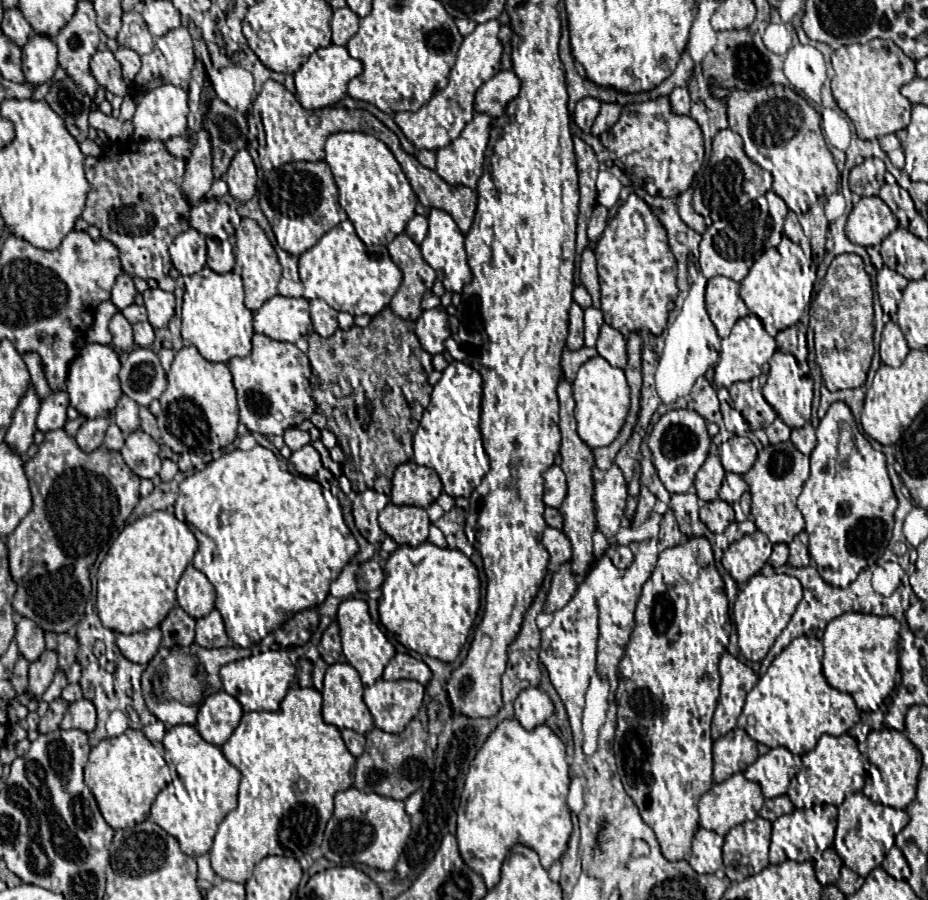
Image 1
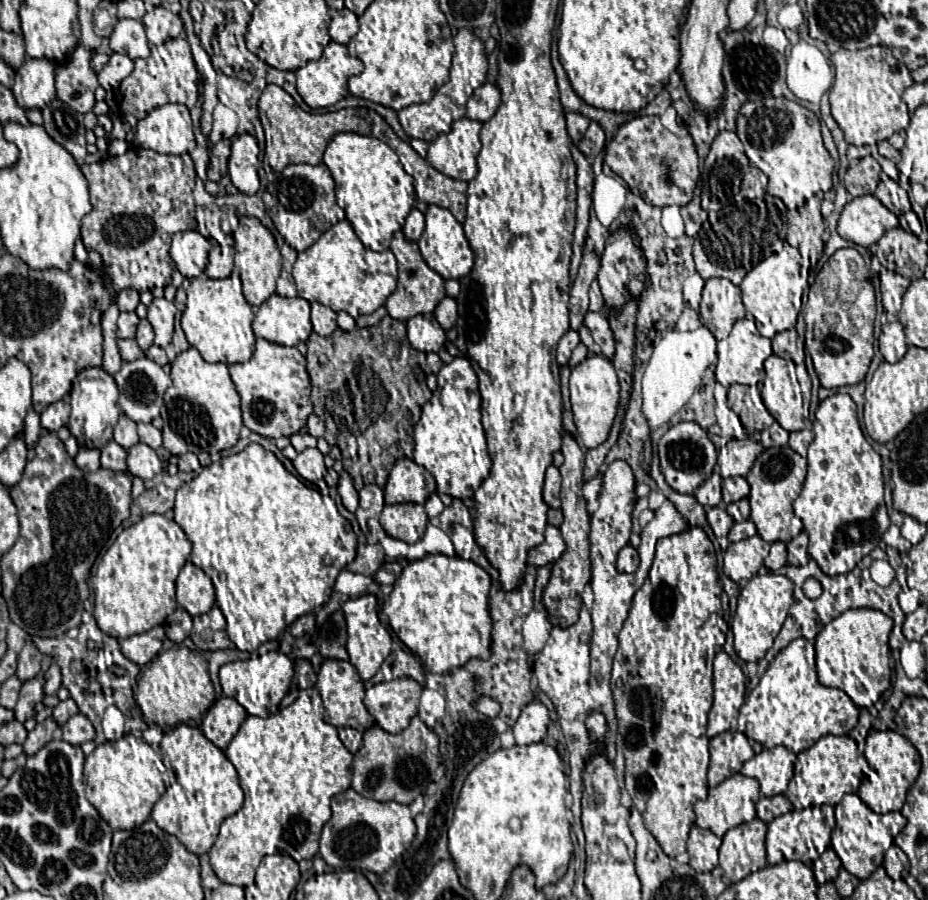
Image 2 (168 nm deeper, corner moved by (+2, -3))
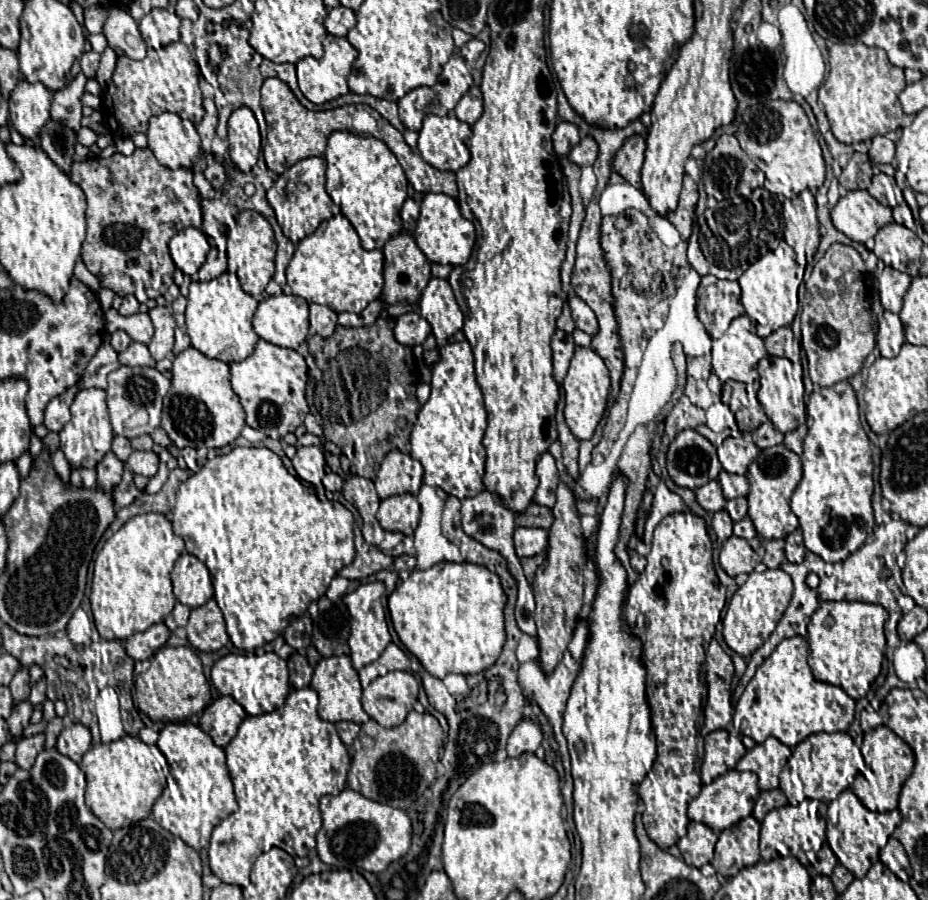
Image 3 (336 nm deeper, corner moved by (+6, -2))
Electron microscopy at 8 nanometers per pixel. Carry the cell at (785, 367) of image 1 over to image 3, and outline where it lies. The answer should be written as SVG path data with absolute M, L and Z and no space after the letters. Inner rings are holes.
M766 356L758 362L758 374L760 374L760 390L758 390L758 402L762 404L766 416L770 422L780 430L782 434L796 430L798 425L806 423L806 406L804 404L803 369L800 363L792 363L786 358Z

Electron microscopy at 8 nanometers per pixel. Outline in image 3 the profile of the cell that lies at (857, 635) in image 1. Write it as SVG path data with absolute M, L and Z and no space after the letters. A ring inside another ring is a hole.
M822 602L808 624L808 664L816 680L840 686L850 698L860 700L870 692L884 660L884 622L888 612L866 602Z

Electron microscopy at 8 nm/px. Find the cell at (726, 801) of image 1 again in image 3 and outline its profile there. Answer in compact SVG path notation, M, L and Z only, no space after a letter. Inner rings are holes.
M728 770L726 774L718 776L712 784L702 786L700 794L690 802L688 806L688 816L694 822L702 822L710 826L716 834L722 830L734 826L742 818L752 814L754 802L758 800L760 790L758 790L758 776L754 772L738 772L738 770Z

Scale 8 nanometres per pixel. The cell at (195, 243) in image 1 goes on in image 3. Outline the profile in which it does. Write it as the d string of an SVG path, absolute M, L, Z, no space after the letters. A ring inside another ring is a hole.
M184 228L172 236L168 248L174 264L186 276L194 276L206 261L210 244L207 235L201 229Z

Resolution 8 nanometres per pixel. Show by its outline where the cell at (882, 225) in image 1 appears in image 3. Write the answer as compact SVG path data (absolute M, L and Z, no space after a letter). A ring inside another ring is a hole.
M852 190L844 198L838 200L838 204L832 208L832 222L834 226L846 234L850 240L864 244L868 238L874 238L878 230L892 222L892 208L882 206L878 200L874 200L866 190Z

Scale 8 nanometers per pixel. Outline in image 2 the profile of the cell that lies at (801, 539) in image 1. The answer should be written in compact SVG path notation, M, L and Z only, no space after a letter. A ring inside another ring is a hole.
M802 531L794 541L788 543L788 563L794 566L802 566L808 563L808 535Z

